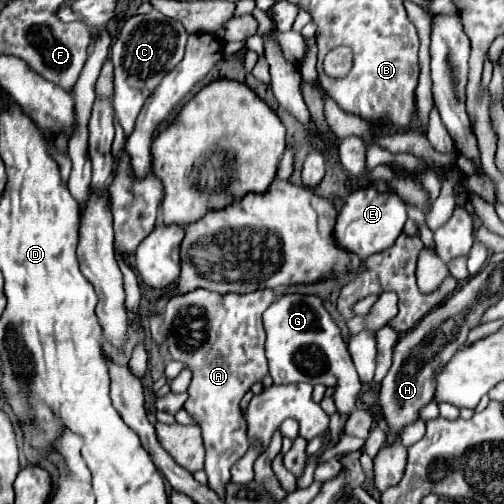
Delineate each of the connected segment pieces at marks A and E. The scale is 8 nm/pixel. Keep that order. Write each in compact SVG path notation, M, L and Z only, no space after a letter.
M192 290L190 294L174 296L164 308L164 324L168 328L166 340L172 360L180 360L186 368L192 370L192 384L188 388L188 400L184 410L198 422L202 428L206 464L204 472L208 476L208 486L220 496L226 498L226 484L230 482L230 468L238 462L248 450L246 422L242 418L240 400L250 390L254 382L260 382L268 374L264 358L264 330L262 330L262 312L278 298L276 290L256 290L250 294L214 294L208 290Z
M370 186L360 188L348 196L346 204L338 212L332 238L338 246L356 254L360 260L366 260L368 256L390 248L400 236L402 228L404 228L404 204L400 202L400 198L396 194L380 194Z

